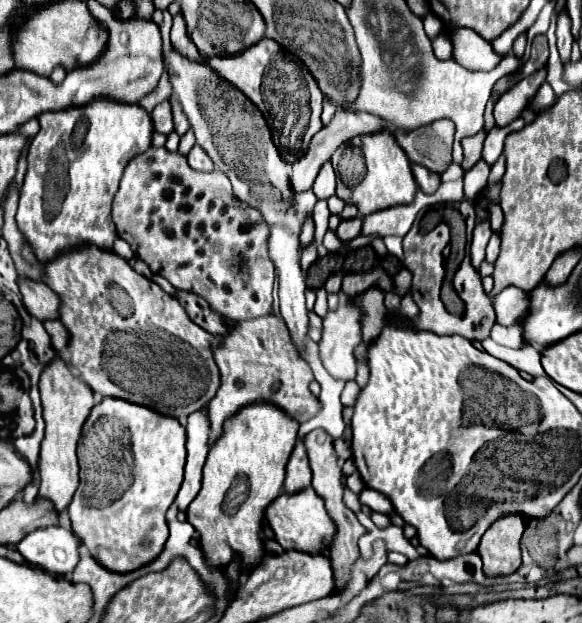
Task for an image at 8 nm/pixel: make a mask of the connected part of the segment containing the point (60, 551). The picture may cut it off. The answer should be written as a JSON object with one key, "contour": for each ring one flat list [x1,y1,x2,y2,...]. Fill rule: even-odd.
{"contour":[[46,527,30,533,18,543,18,551,26,561,50,571,68,575,80,561,80,539,72,529]]}

